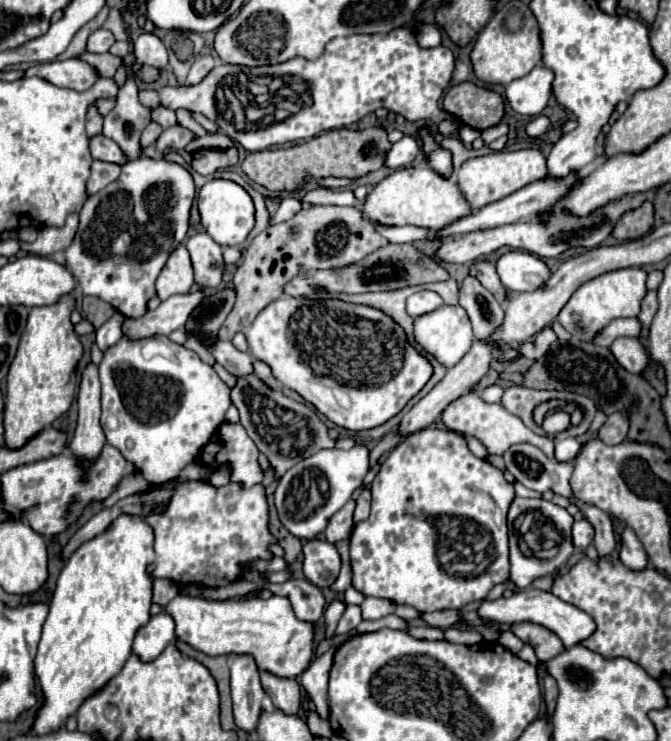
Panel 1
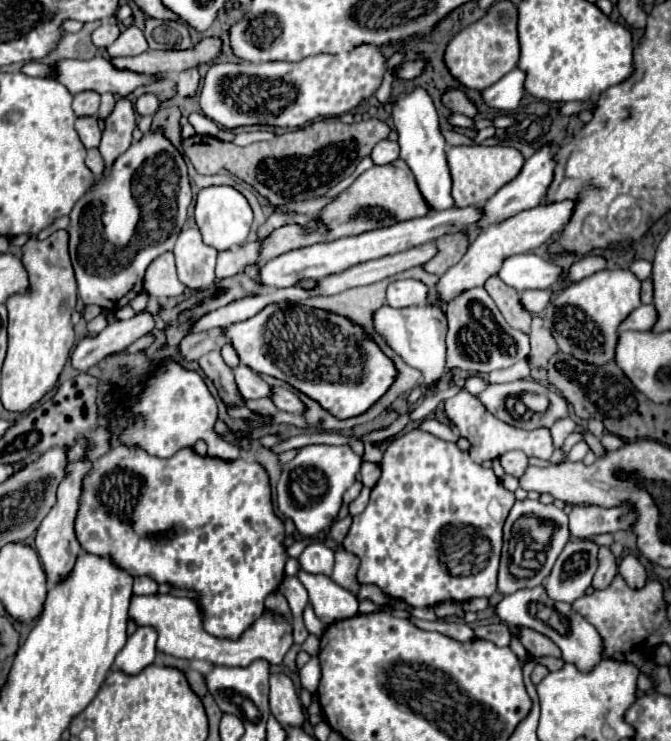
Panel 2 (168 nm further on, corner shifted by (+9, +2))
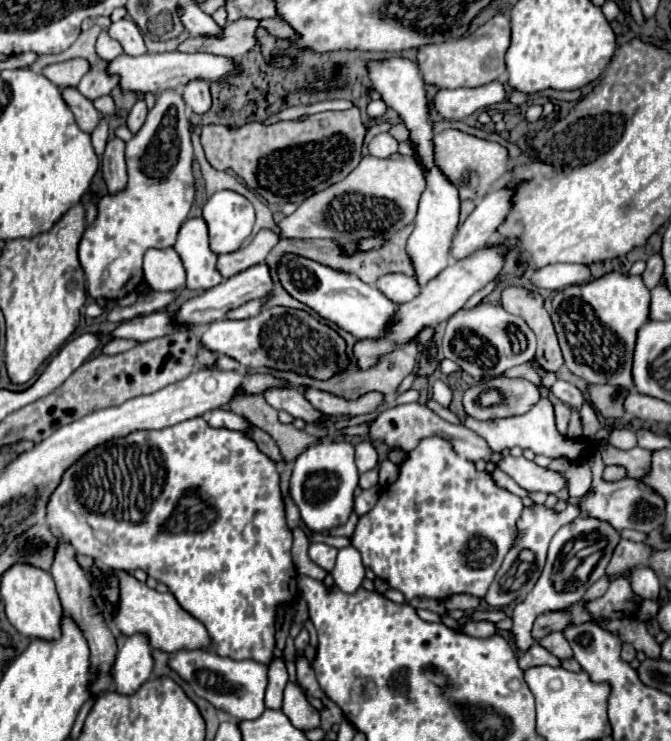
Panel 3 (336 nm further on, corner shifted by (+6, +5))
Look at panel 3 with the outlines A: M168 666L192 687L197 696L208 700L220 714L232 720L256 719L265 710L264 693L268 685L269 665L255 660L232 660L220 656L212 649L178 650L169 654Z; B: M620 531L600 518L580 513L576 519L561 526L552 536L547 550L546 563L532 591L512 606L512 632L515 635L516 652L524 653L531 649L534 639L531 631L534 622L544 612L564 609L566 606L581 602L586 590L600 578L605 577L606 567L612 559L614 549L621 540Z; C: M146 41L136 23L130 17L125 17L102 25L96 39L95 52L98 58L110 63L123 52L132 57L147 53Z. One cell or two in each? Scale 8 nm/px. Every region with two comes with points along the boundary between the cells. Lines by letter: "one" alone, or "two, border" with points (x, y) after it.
A: one
B: one
C: two, border (107, 25), (108, 34), (120, 44), (124, 51)

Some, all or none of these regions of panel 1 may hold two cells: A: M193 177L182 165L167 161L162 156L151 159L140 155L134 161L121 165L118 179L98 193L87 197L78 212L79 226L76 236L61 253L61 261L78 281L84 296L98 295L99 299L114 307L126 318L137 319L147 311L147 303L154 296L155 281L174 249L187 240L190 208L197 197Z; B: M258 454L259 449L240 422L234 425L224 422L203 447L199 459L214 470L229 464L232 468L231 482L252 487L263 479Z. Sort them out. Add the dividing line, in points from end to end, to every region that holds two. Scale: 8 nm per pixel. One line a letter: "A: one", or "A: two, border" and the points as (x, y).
A: one
B: one

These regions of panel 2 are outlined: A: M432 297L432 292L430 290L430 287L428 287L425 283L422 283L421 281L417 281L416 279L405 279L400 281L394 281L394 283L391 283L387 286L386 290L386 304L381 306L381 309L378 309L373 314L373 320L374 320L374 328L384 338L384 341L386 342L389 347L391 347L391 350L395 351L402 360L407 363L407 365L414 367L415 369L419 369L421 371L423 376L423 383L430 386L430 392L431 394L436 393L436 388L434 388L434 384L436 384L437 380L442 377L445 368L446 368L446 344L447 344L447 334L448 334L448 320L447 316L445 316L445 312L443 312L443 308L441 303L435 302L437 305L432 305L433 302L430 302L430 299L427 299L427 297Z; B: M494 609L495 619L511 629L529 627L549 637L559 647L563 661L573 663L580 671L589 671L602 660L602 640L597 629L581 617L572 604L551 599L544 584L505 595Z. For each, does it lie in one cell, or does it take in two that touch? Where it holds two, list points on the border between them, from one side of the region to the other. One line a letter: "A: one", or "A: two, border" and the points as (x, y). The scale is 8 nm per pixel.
A: two, border (430, 302), (403, 307), (394, 307), (386, 304)
B: one

